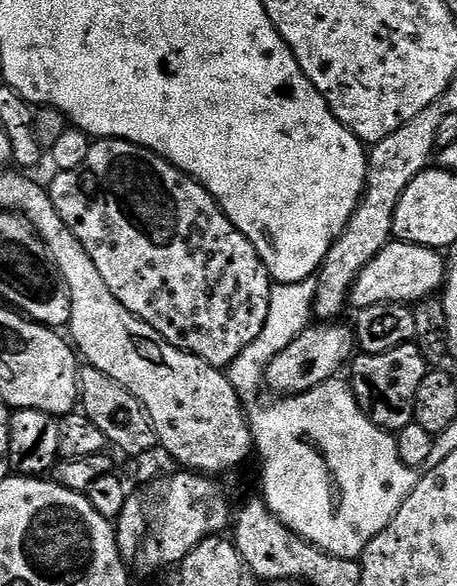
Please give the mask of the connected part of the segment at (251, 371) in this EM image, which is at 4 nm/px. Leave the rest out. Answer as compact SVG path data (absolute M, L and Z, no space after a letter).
M314 279L302 280L296 284L275 284L272 287L269 318L261 334L257 334L257 338L253 338L253 342L249 342L249 346L245 346L245 350L241 350L239 357L226 369L227 377L231 379L232 386L239 391L240 397L248 398L247 396L253 395L259 387L264 387L269 362L274 356L281 354L281 350L285 350L285 346L289 346L293 338L297 338L308 328L313 320L314 306Z

